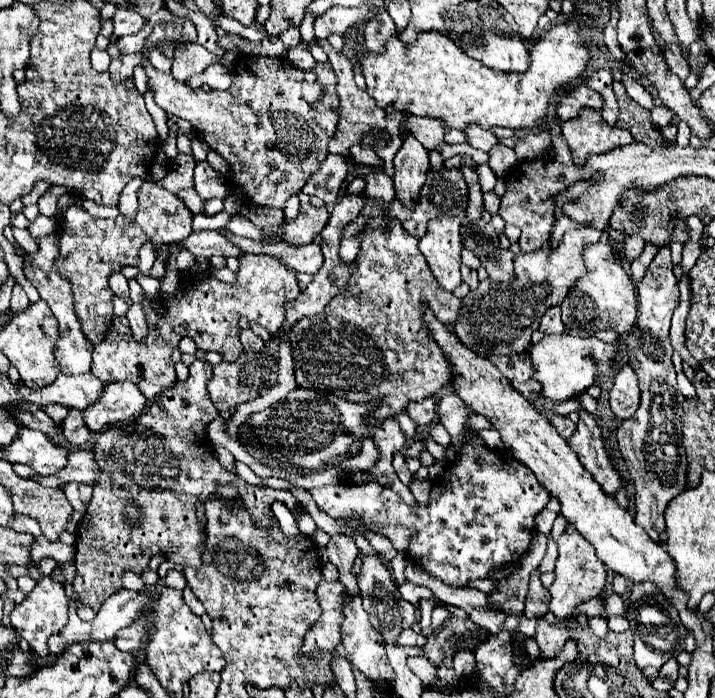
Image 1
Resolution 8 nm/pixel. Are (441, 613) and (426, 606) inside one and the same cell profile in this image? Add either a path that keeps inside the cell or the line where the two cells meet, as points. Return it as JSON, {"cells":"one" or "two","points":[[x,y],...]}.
{"cells":"two","points":[[428,628],[428,626],[432,624],[432,612],[434,611],[434,608],[438,606],[445,606]]}

